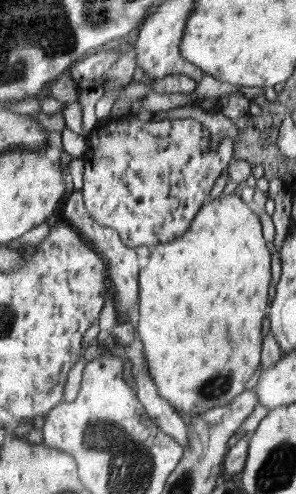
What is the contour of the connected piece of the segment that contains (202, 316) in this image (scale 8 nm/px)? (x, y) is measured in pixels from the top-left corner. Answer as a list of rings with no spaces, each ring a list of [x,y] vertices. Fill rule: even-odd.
[[[234,192],[230,195],[222,194],[216,199],[202,206],[200,212],[194,217],[188,232],[176,240],[150,248],[150,257],[146,267],[141,270],[141,317],[134,325],[140,336],[151,377],[158,387],[160,397],[168,399],[169,403],[185,417],[220,406],[229,405],[238,395],[245,392],[246,382],[251,382],[260,366],[260,350],[262,346],[262,320],[268,314],[270,300],[268,300],[268,286],[270,286],[270,250],[266,248],[266,241],[262,236],[262,223],[259,214],[254,214],[248,203],[244,203],[240,194]]]

